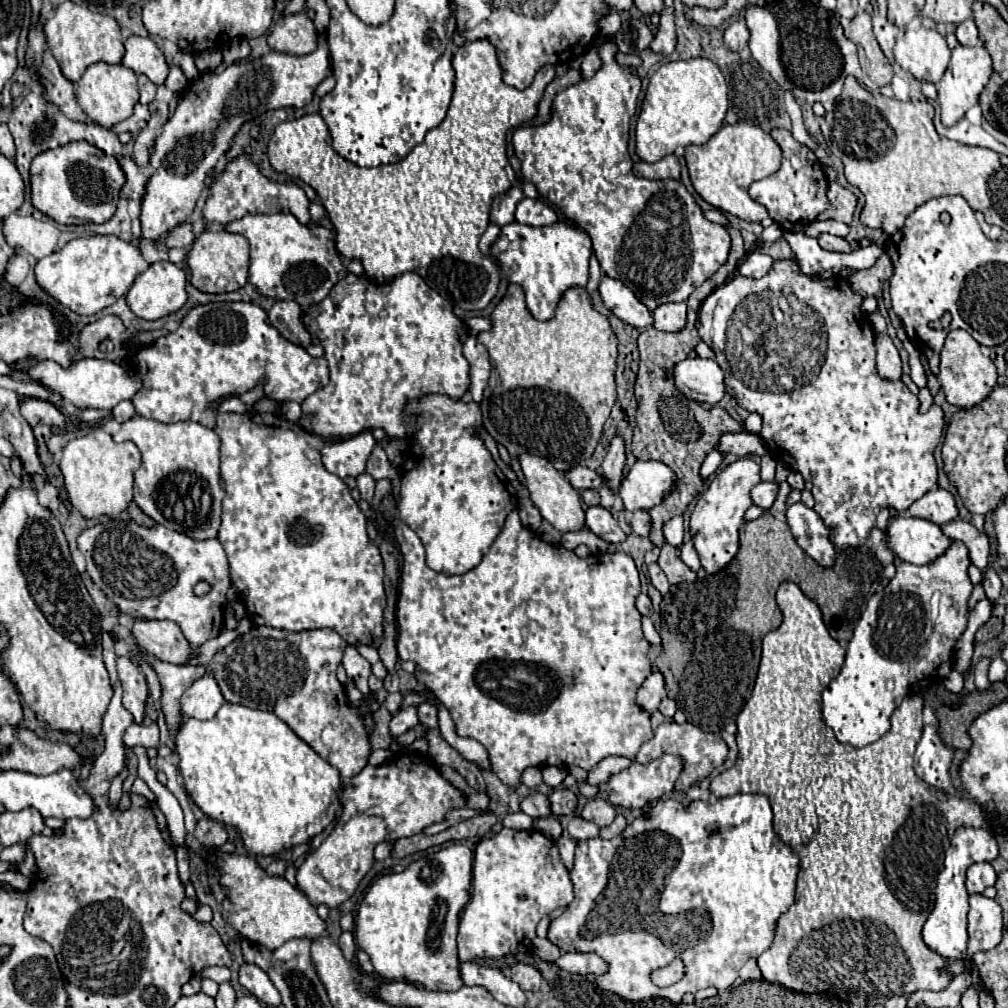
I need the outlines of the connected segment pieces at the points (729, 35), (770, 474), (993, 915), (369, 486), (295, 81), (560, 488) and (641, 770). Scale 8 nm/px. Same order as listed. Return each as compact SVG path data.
M734 20L734 22L730 22L730 26L728 26L726 32L724 32L724 42L726 42L726 46L728 46L730 50L738 52L738 50L742 50L742 48L748 46L748 40L750 40L750 30L748 30L746 22L744 22L744 20Z
M764 454L760 458L760 478L762 480L772 480L776 472L776 460L772 454Z
M982 894L970 896L968 912L968 954L992 950L1002 940L1002 908Z
M360 474L360 476L356 478L356 482L358 482L360 496L362 496L364 500L372 502L372 498L374 498L374 486L376 486L376 480L374 480L370 474Z
M322 34L312 54L290 56L270 52L246 64L232 64L222 74L210 72L192 80L174 114L162 126L150 156L150 166L156 172L150 176L142 200L142 236L158 240L192 214L198 198L212 180L218 160L230 152L234 136L244 122L268 110L308 106L316 86L330 74L330 54L326 36Z
M520 454L518 462L526 476L526 486L528 486L532 504L540 510L542 518L546 518L560 532L574 532L574 530L584 528L584 510L580 506L580 496L570 486L570 482L564 476L560 476L546 458L532 456L532 454Z
M666 754L662 758L656 758L648 764L640 764L640 762L632 762L626 770L610 776L608 780L608 800L614 804L614 806L624 806L624 808L644 808L648 806L650 802L670 794L674 790L674 784L676 784L676 778L680 776L680 770L684 768L684 760L682 758L676 758L672 754Z

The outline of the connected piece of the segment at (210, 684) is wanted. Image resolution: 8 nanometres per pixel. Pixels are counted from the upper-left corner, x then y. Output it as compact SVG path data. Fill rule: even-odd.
M204 674L198 680L188 686L180 698L182 712L186 716L198 718L198 720L210 720L218 712L218 708L224 704L224 696L212 678L212 674Z

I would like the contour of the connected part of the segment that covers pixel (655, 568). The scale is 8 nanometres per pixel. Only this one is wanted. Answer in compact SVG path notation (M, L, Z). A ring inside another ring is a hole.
M650 564L650 566L648 566L648 574L650 574L652 586L654 586L660 594L666 594L668 588L670 588L670 582L668 582L666 574L660 570L660 566L658 566L658 564Z

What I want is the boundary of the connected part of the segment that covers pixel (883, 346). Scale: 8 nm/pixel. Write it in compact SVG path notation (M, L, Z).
M886 332L876 334L876 350L878 350L878 374L888 380L900 380L902 364L900 354Z

